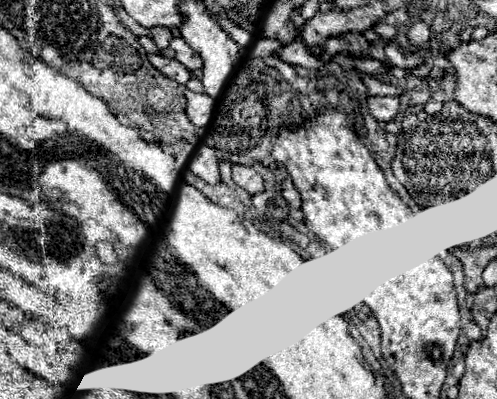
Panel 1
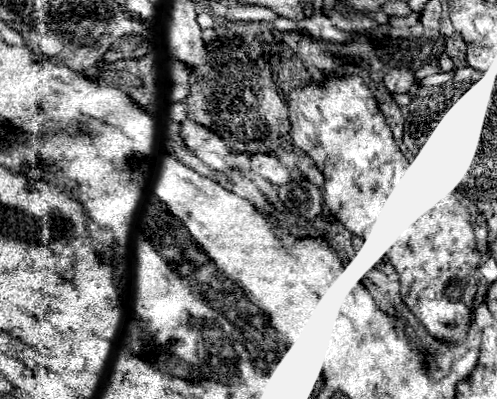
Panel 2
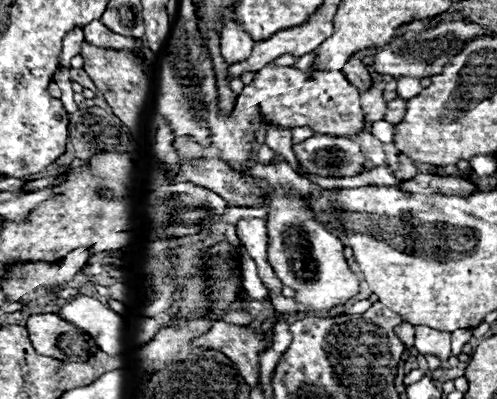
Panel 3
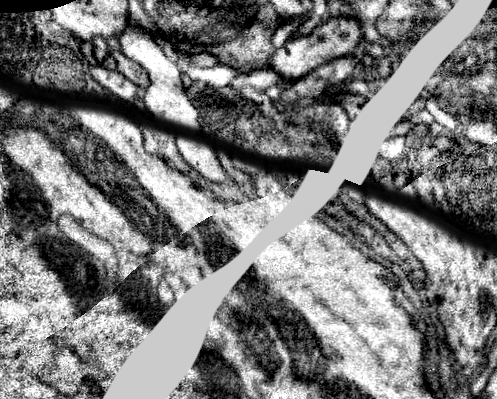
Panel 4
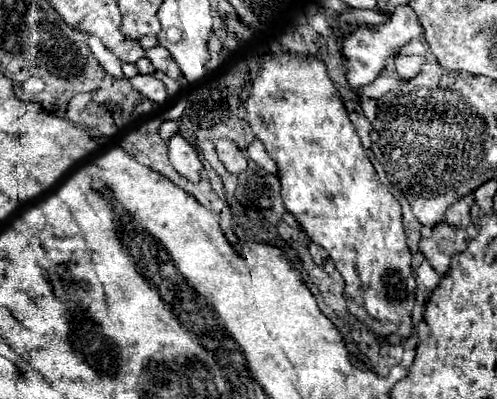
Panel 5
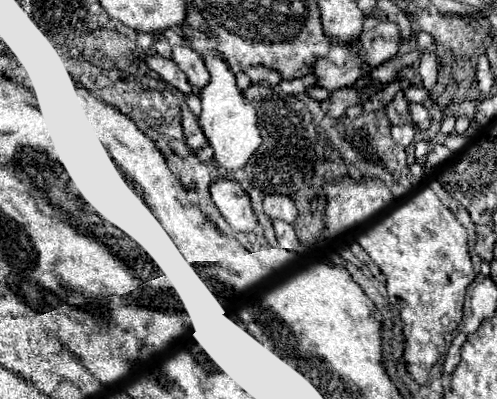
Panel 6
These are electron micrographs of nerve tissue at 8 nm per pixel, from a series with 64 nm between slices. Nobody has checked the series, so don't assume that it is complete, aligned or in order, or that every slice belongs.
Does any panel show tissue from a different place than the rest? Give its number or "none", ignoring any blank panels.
3

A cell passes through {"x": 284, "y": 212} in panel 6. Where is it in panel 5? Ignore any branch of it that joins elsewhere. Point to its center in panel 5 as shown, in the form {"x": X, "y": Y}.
{"x": 234, "y": 160}

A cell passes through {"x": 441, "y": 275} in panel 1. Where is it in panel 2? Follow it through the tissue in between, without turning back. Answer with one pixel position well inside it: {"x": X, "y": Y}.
{"x": 367, "y": 184}

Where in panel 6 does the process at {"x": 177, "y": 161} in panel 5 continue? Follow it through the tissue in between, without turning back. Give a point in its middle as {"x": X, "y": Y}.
{"x": 229, "y": 197}

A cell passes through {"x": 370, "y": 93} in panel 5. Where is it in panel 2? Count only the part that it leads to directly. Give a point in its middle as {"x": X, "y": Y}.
{"x": 439, "y": 80}

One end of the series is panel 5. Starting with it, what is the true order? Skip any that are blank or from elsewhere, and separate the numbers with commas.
5, 2, 1, 4, 6

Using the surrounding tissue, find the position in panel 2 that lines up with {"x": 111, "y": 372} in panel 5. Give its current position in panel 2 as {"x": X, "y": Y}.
{"x": 134, "y": 352}

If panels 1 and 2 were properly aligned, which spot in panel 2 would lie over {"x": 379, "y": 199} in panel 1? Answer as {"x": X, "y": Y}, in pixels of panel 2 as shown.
{"x": 392, "y": 168}

